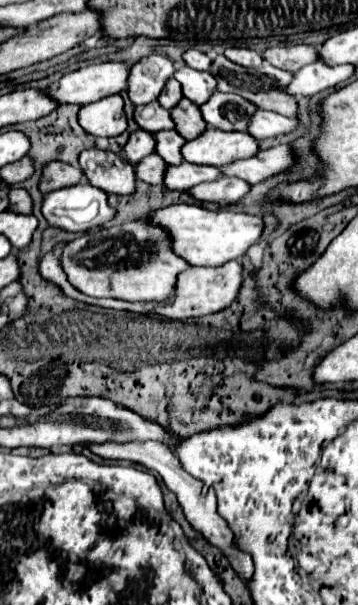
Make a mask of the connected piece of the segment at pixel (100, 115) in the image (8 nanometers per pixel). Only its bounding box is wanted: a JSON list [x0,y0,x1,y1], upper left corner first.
[78,94,128,136]

